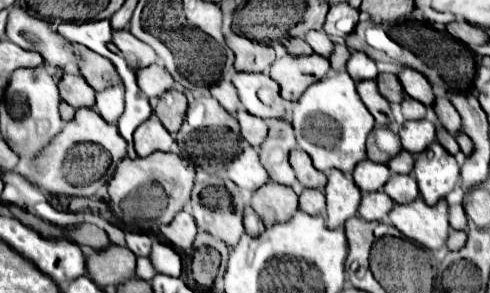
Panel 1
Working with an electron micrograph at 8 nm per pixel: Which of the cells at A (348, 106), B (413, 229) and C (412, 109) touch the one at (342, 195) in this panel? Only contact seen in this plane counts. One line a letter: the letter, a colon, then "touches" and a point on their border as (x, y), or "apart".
A: touches (340, 170)
B: apart
C: apart

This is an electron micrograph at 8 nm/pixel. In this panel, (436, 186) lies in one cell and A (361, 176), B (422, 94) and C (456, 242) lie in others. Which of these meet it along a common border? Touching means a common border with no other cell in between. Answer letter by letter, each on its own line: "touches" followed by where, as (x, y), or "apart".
A: apart
B: apart
C: apart

